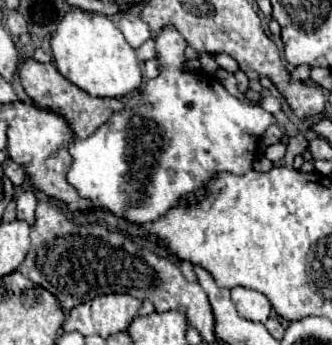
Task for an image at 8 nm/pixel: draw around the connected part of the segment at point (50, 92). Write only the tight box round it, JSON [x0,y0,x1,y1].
[19,58,123,140]

